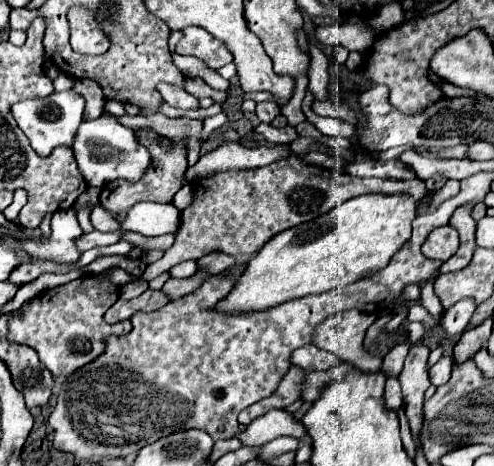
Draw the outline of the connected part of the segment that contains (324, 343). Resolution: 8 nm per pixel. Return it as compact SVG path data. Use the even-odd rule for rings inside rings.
M339 311L327 317L311 335L311 343L335 353L341 361L351 361L361 371L379 371L381 359L363 347L365 331L377 317L363 311Z

